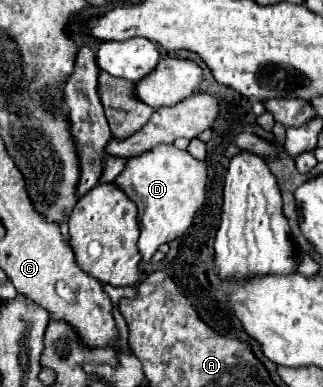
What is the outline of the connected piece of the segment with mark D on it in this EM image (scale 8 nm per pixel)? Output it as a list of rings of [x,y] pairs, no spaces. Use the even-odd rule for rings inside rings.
[[[158,145],[148,153],[132,157],[126,163],[126,169],[114,179],[114,183],[138,207],[138,249],[142,255],[142,263],[148,263],[156,253],[158,245],[182,237],[188,231],[194,215],[204,207],[208,167],[204,161],[192,157],[188,151],[180,151],[174,145]]]

